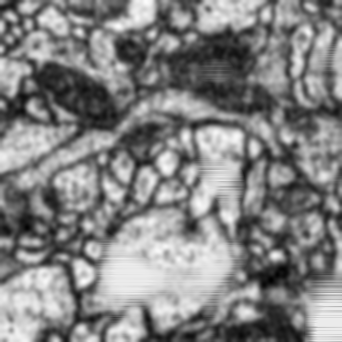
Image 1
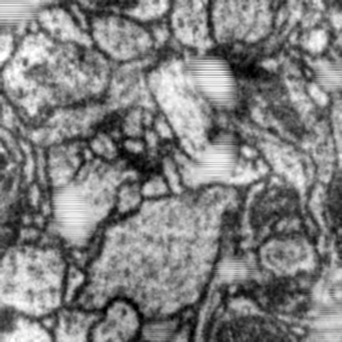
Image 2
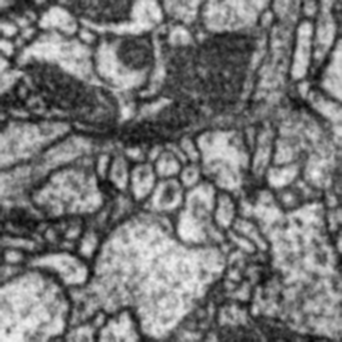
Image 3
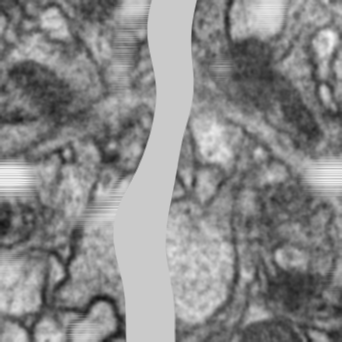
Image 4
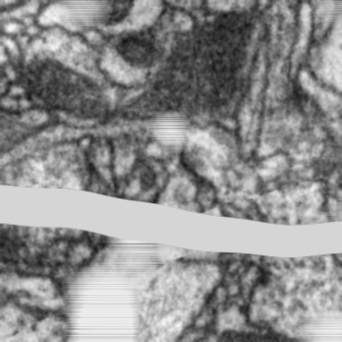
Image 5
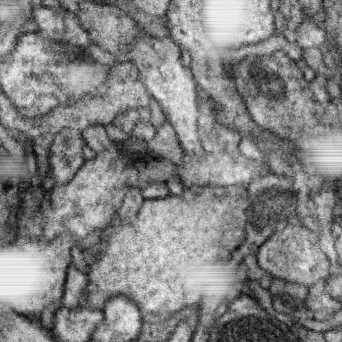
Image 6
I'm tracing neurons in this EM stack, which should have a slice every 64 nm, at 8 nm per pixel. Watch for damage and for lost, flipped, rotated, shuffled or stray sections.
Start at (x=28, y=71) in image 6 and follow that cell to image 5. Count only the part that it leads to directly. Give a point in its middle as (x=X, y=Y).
(x=62, y=70)

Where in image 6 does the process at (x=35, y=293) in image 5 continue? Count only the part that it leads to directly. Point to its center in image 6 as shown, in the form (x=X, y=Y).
(x=76, y=285)

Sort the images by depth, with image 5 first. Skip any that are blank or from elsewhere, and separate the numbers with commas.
5, 3, 1, 4, 2, 6

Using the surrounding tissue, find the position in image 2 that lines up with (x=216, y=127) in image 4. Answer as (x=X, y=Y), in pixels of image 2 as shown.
(x=199, y=125)

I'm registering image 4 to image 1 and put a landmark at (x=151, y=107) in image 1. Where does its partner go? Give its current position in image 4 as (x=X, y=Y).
(x=122, y=103)

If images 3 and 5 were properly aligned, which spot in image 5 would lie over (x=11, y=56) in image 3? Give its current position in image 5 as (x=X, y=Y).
(x=12, y=51)

